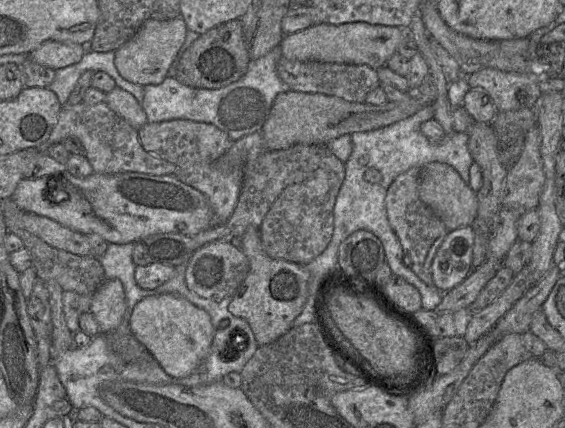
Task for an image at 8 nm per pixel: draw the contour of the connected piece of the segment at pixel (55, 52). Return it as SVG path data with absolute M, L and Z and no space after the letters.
M48 40L28 56L40 65L57 70L80 62L86 49L87 45Z

